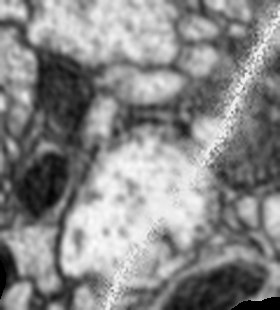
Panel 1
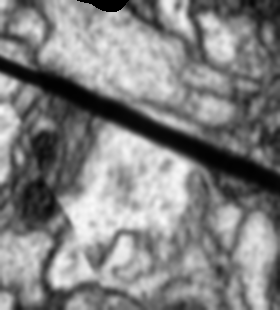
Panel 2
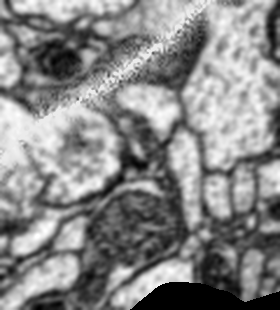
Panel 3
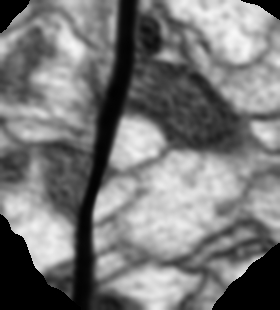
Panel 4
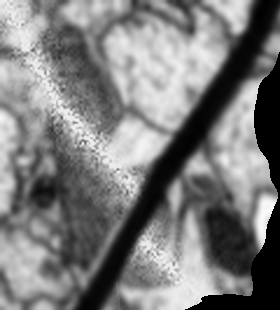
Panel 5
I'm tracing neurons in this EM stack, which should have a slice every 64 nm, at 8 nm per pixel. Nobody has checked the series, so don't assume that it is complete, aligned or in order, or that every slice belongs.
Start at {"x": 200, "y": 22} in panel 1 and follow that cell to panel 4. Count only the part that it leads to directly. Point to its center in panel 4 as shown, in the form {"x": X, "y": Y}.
{"x": 104, "y": 265}

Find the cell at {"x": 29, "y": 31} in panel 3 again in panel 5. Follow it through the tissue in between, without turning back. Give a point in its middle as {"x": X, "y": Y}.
{"x": 40, "y": 229}

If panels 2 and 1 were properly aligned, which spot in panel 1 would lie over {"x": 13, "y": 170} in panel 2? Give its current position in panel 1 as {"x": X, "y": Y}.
{"x": 8, "y": 157}

